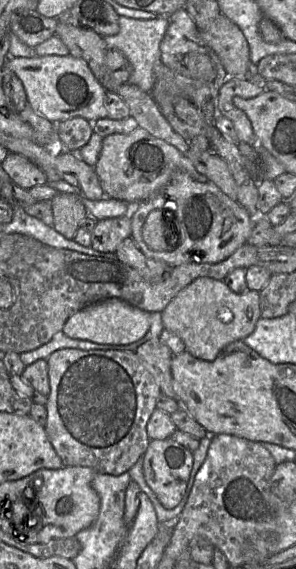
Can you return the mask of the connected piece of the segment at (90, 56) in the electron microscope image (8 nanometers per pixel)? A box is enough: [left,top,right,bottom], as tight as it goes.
[56,23,108,84]

